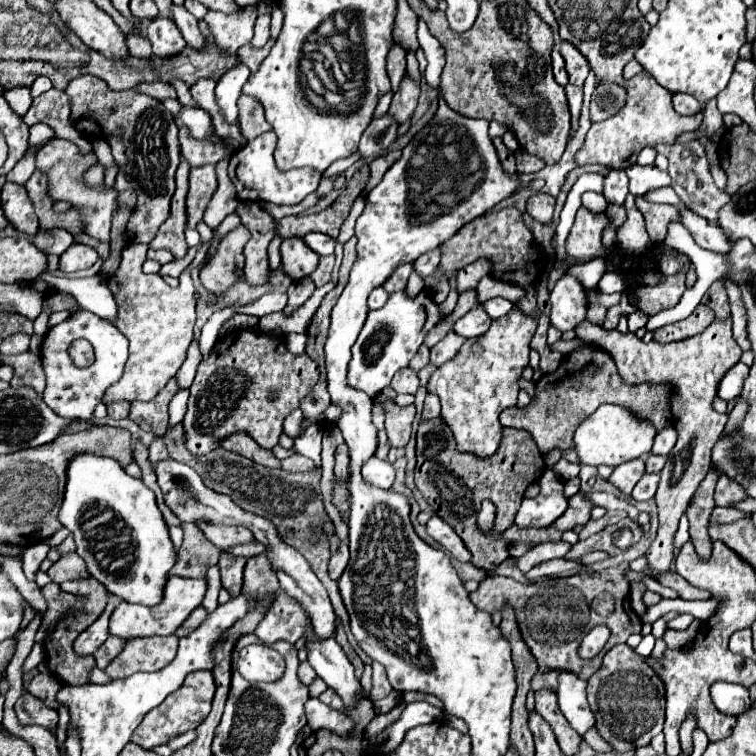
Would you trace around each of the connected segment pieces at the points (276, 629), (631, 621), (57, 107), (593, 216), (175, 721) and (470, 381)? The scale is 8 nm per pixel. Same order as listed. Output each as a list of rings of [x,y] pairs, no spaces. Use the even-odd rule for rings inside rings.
[[[279,591],[263,621],[257,625],[255,635],[267,645],[279,639],[295,643],[303,635],[307,623],[309,615],[303,611],[303,607],[293,597]]]
[[[619,565],[607,571],[599,571],[595,575],[577,573],[571,577],[545,577],[541,583],[517,583],[509,577],[487,577],[481,581],[479,589],[471,593],[471,601],[477,609],[483,609],[487,613],[502,611],[505,605],[509,605],[515,611],[519,631],[523,635],[523,641],[531,649],[533,657],[537,659],[541,669],[559,669],[559,671],[573,671],[581,675],[581,679],[589,679],[603,661],[603,655],[615,647],[617,643],[625,643],[629,635],[641,633],[641,619],[637,613],[633,613],[629,605],[629,581],[625,579],[623,571],[627,565]],[[599,593],[611,593],[615,599],[615,609],[611,615],[601,617],[597,611],[593,611],[591,601]],[[605,625],[611,629],[611,637],[602,651],[593,659],[579,657],[579,643],[581,639],[595,627]]]
[[[49,89],[47,93],[35,97],[31,109],[25,113],[25,121],[31,125],[47,123],[57,133],[57,137],[73,141],[83,155],[93,151],[93,145],[83,139],[83,135],[77,135],[77,129],[73,129],[69,123],[69,99],[65,91]]]
[[[579,207],[567,237],[567,253],[573,259],[595,259],[601,251],[605,251],[603,229],[607,225],[609,217],[605,217],[605,213],[593,213],[585,207]]]
[[[195,671],[193,675],[187,675],[185,683],[175,693],[171,693],[169,699],[165,699],[165,703],[157,705],[153,711],[145,715],[145,719],[141,721],[141,727],[137,727],[131,741],[141,745],[143,749],[151,749],[155,745],[167,743],[171,737],[179,733],[195,729],[211,711],[213,695],[215,695],[215,681],[213,681],[211,671]]]
[[[513,307],[507,315],[493,319],[485,335],[467,339],[461,351],[431,375],[427,389],[441,399],[441,417],[449,423],[459,451],[481,457],[489,457],[497,451],[503,429],[499,415],[505,407],[517,403],[517,379],[529,363],[529,343],[535,331],[537,317],[525,315],[519,307]]]

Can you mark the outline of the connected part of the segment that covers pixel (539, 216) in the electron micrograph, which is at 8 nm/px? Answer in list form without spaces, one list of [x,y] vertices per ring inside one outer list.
[[[545,193],[531,195],[527,199],[527,213],[542,224],[550,223],[553,219],[555,199]]]

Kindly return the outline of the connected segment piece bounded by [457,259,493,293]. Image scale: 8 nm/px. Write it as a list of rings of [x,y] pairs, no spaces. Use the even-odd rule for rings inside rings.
[[[477,259],[477,263],[469,263],[459,271],[459,279],[457,279],[457,287],[459,293],[465,289],[473,289],[477,287],[477,283],[485,277],[493,273],[493,263],[489,263],[489,259]]]

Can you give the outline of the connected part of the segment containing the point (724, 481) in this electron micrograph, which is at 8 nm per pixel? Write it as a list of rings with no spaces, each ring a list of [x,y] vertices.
[[[725,473],[719,475],[717,487],[715,487],[715,505],[719,507],[733,507],[735,503],[749,499],[745,487],[737,483],[733,477],[727,477]]]

